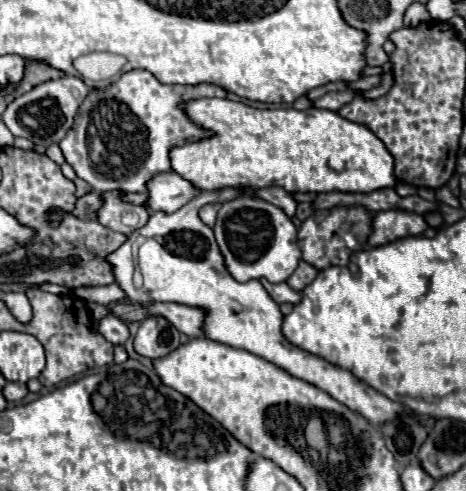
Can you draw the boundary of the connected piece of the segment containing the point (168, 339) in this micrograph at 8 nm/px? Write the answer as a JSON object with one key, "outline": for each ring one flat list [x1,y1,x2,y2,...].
{"outline":[[144,318,134,338,134,350,150,360,162,358,180,346,180,332,166,318]]}

